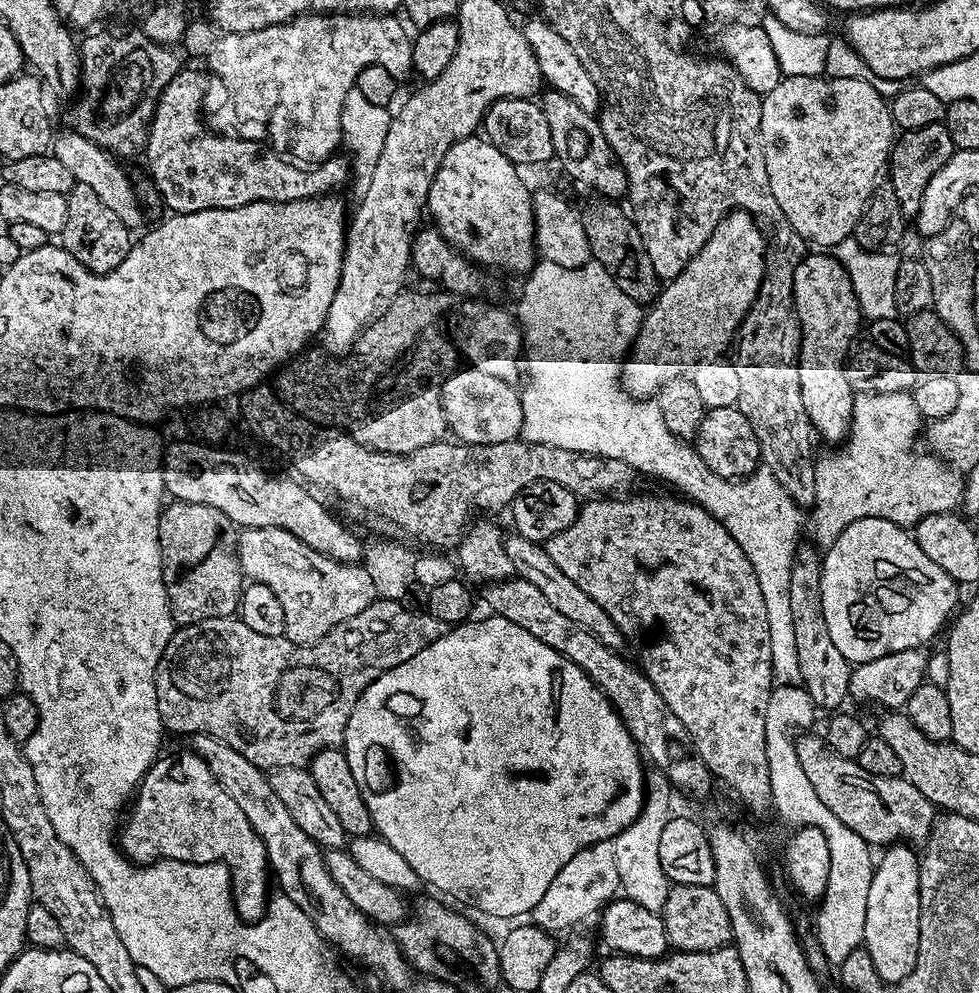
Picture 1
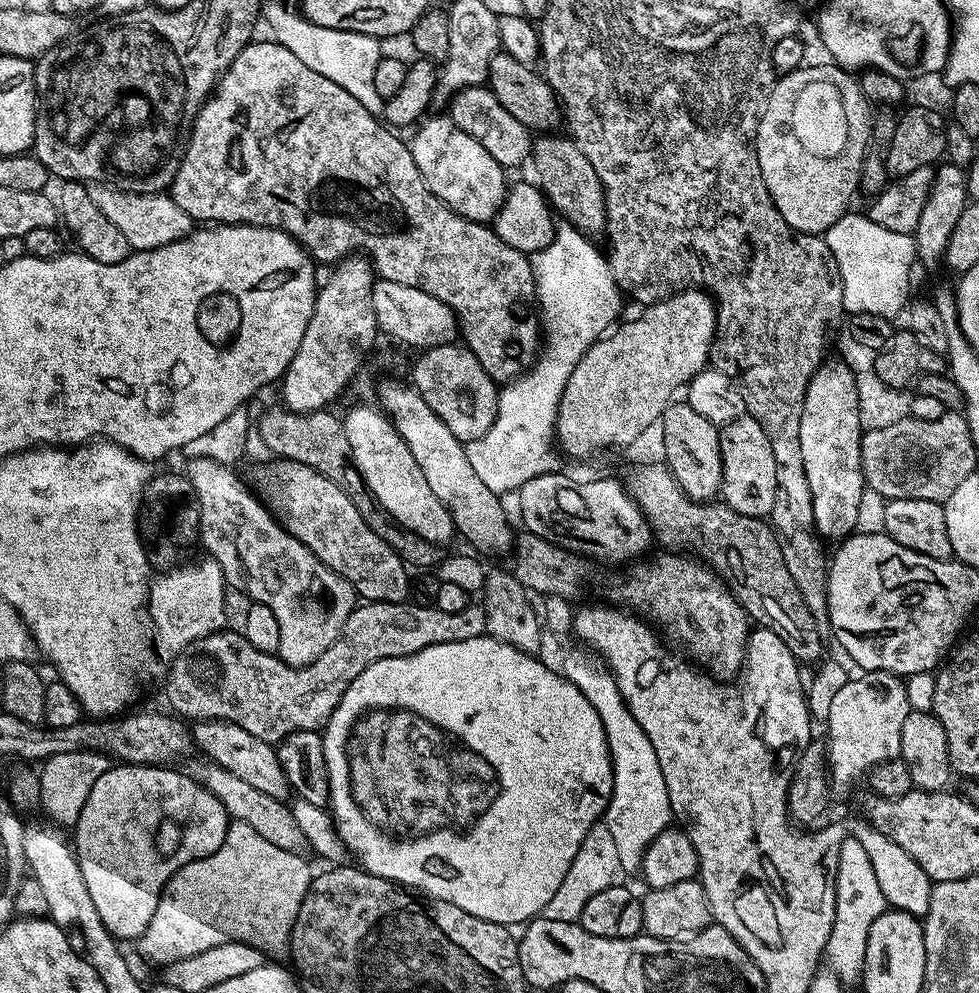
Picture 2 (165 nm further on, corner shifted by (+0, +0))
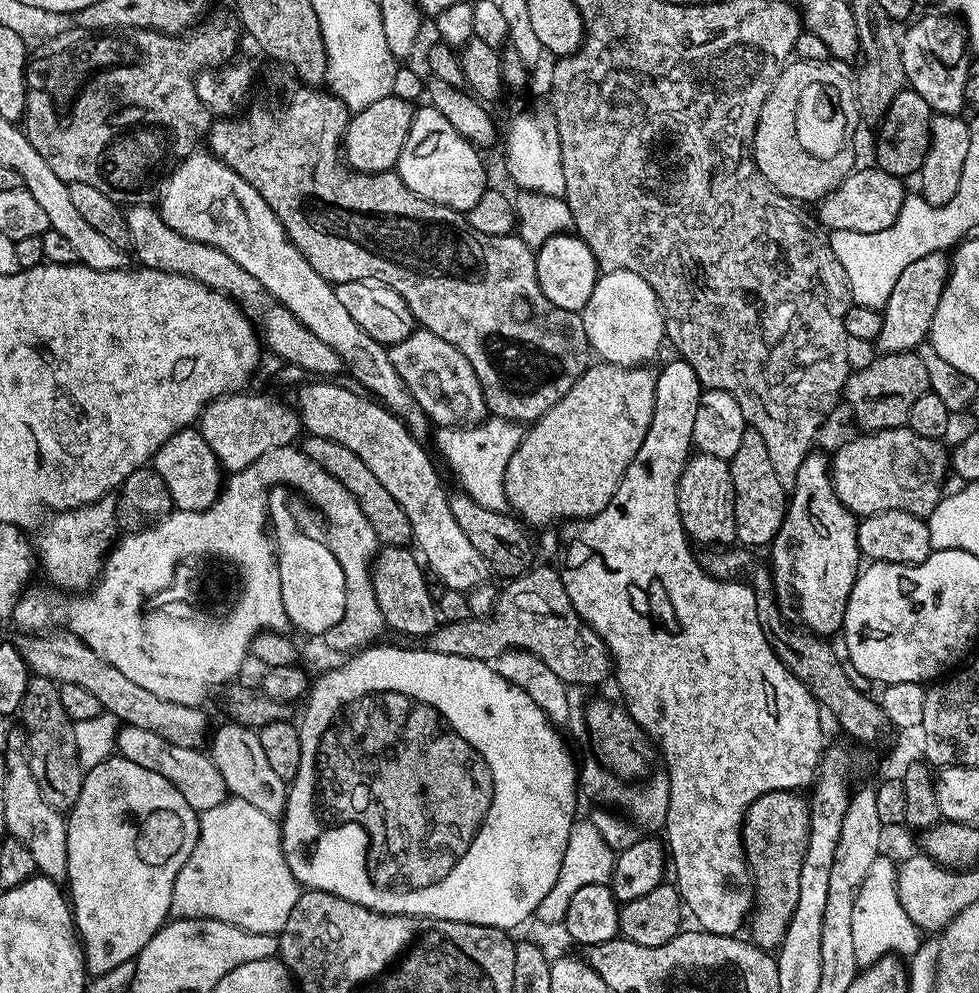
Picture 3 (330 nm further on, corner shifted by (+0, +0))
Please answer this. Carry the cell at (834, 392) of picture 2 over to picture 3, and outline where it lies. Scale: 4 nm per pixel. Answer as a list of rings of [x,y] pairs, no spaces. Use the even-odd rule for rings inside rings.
[[[819,450],[809,452],[798,466],[794,486],[787,497],[788,511],[778,534],[772,539],[772,591],[780,615],[791,617],[792,608],[800,615],[801,629],[813,636],[832,638],[844,626],[846,602],[854,582],[862,571],[862,557],[858,546],[857,517],[842,506],[834,494],[830,460]]]

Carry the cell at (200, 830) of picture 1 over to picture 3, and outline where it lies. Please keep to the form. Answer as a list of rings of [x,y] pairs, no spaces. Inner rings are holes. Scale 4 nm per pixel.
[[[113,754],[108,759],[98,762],[98,766],[87,769],[82,782],[82,790],[78,794],[78,802],[67,813],[68,833],[66,834],[66,854],[68,855],[68,878],[66,892],[72,906],[72,919],[76,925],[77,937],[84,949],[84,966],[93,977],[106,974],[122,963],[130,963],[141,950],[154,938],[154,934],[163,928],[169,919],[171,910],[171,895],[174,894],[174,878],[178,878],[178,870],[186,866],[186,858],[194,854],[194,846],[200,837],[200,818],[186,798],[178,794],[178,790],[162,774],[154,774],[154,770],[146,770],[146,766],[138,766],[138,762],[130,762],[125,756]]]

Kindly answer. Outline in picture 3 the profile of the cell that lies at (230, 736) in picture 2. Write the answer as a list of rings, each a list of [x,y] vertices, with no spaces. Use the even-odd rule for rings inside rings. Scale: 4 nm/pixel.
[[[60,630],[57,636],[40,636],[41,634],[24,634],[18,640],[22,658],[28,664],[29,673],[48,676],[57,684],[73,684],[83,686],[90,694],[102,702],[105,713],[120,720],[121,725],[138,726],[138,730],[151,730],[166,742],[174,742],[174,746],[187,748],[205,747],[210,736],[208,716],[200,706],[182,706],[178,702],[166,702],[166,698],[158,698],[150,694],[150,690],[142,690],[131,678],[126,678],[115,666],[110,666],[106,658],[98,658],[90,646],[82,643],[78,637],[67,630]]]

